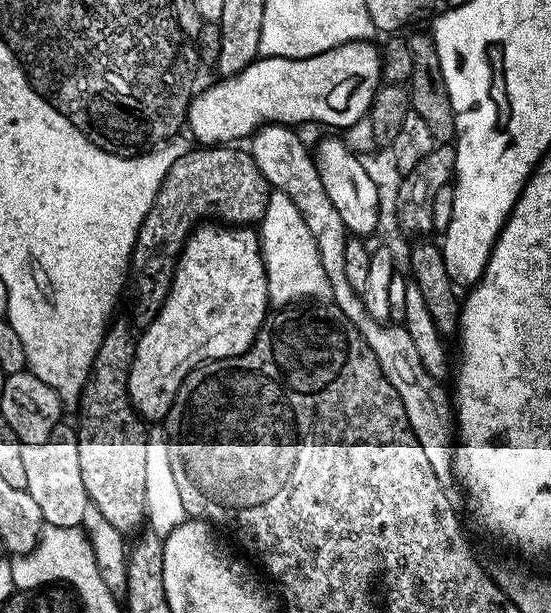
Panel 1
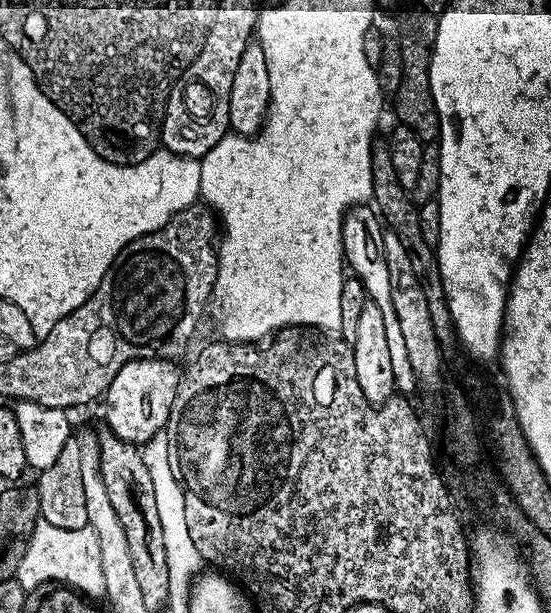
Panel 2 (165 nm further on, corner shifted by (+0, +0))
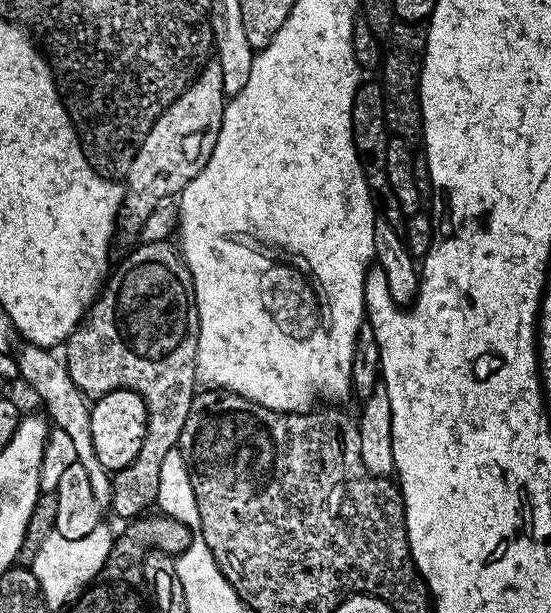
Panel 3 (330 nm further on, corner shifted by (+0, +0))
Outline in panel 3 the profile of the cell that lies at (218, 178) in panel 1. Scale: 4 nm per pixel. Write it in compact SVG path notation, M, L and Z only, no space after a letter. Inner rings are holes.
M156 240L153 244L140 244L120 265L111 273L110 279L103 285L102 291L97 295L93 305L88 309L83 321L76 325L72 335L66 341L66 347L62 352L63 359L68 365L68 377L74 382L74 386L78 386L78 390L84 393L88 398L99 398L110 394L119 388L125 388L131 392L136 392L146 402L146 414L148 421L146 422L146 438L142 438L142 450L138 450L138 458L134 458L134 462L130 462L130 466L126 466L122 471L112 476L112 502L110 511L116 516L121 516L124 522L135 520L142 517L149 511L148 507L153 507L158 498L158 482L162 475L162 461L166 458L166 454L170 454L170 450L174 450L180 443L180 435L182 434L182 426L186 426L186 414L190 414L190 406L192 399L198 394L198 381L196 378L196 355L198 354L198 310L196 309L196 299L194 298L194 286L192 285L192 275L186 265L184 265L184 257L180 255L175 247L172 248L162 241Z

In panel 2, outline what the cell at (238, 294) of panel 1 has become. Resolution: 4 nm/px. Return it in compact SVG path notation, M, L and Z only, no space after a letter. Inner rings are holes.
M135 360L126 362L114 382L110 382L106 393L108 400L108 428L111 435L122 438L128 444L143 446L150 438L165 431L170 418L170 406L174 406L176 386L181 373L176 372L177 365L170 360Z

